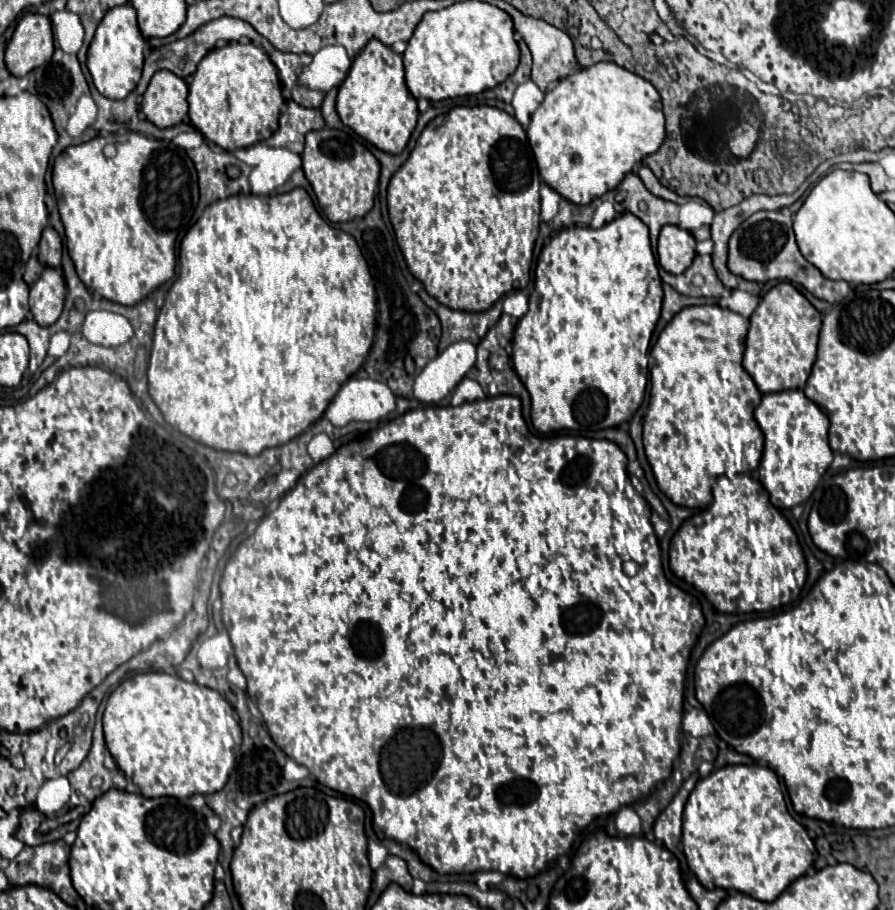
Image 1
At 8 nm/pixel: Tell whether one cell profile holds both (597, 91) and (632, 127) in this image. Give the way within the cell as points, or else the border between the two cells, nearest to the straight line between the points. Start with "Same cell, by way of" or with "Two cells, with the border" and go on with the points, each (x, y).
Same cell, by way of (632, 125)

